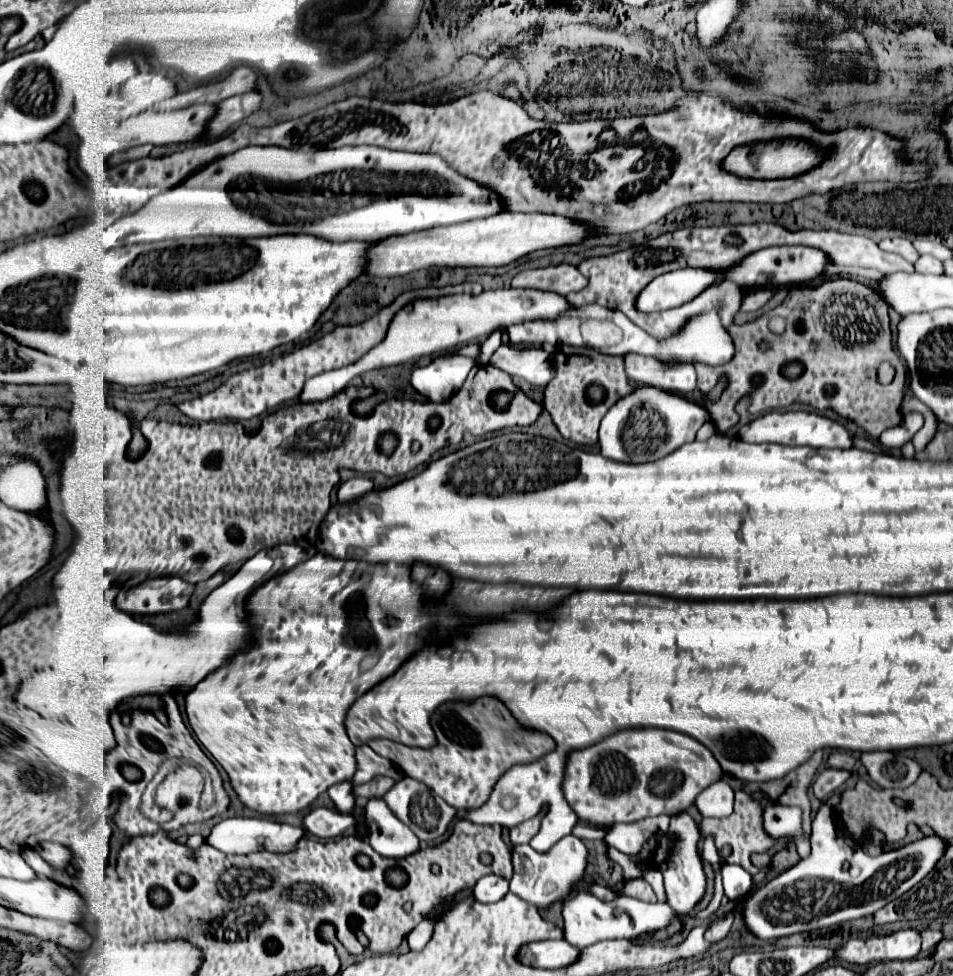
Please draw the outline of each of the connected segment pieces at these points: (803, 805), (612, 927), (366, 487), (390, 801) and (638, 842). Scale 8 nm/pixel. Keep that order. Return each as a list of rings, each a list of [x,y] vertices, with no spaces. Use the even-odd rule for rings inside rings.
[[[817,750],[805,764],[801,764],[797,770],[789,772],[785,776],[785,780],[773,780],[773,782],[745,782],[743,790],[747,794],[753,792],[765,792],[769,796],[769,800],[779,802],[779,804],[789,804],[789,806],[797,806],[803,810],[803,832],[811,833],[811,805],[807,788],[811,786],[811,780],[815,778],[817,770],[821,766],[821,750]],[[781,790],[785,794],[781,794]]]
[[[658,869],[643,870],[643,879],[648,881],[658,897],[658,904],[647,904],[641,900],[627,896],[619,896],[615,902],[601,902],[595,896],[581,890],[573,900],[563,902],[563,918],[565,918],[565,940],[575,948],[585,948],[601,940],[611,938],[637,938],[645,932],[657,932],[661,928],[667,928],[669,924],[679,920],[679,914],[669,906],[664,889],[664,881]]]
[[[355,476],[339,486],[337,498],[339,498],[339,502],[347,502],[347,500],[359,498],[363,492],[369,492],[369,490],[373,490],[373,482],[365,476]]]
[[[409,776],[399,780],[391,788],[391,792],[387,792],[387,796],[383,796],[383,800],[393,810],[393,814],[413,830],[413,834],[421,840],[421,844],[431,844],[433,840],[443,836],[447,832],[451,820],[457,814],[455,808],[451,808],[447,802],[443,802],[439,796],[435,796],[425,784],[419,784],[417,780],[409,778]]]
[[[643,822],[635,824],[617,824],[613,828],[607,828],[607,844],[613,844],[619,852],[627,856],[637,856],[643,848],[643,844],[651,838],[653,834],[647,834]]]

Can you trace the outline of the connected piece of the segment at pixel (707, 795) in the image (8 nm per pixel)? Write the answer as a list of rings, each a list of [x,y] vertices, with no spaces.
[[[719,780],[697,796],[695,806],[705,818],[725,818],[733,812],[733,790],[727,782]]]

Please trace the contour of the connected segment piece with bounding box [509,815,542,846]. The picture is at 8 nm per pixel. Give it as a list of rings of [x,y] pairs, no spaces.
[[[535,816],[510,829],[510,841],[512,846],[528,844],[533,836],[537,834],[540,828],[541,817]]]

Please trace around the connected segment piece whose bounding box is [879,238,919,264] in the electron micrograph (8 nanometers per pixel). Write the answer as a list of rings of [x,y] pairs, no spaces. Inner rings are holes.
[[[887,238],[887,240],[881,240],[879,248],[883,248],[885,252],[895,252],[895,254],[903,256],[911,264],[919,258],[917,250],[913,248],[913,244],[907,238]]]

